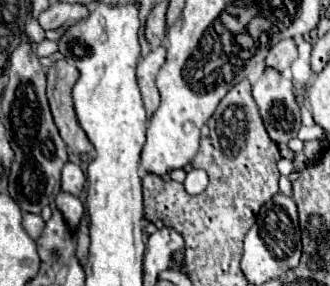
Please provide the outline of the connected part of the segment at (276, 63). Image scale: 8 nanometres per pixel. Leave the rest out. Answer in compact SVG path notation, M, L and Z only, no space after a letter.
M284 39L284 41L276 43L276 45L270 49L270 53L268 53L266 61L264 61L264 67L266 67L266 69L276 69L276 71L284 73L284 71L292 65L292 61L294 61L296 57L298 57L298 51L296 51L294 41L292 41L292 39Z

